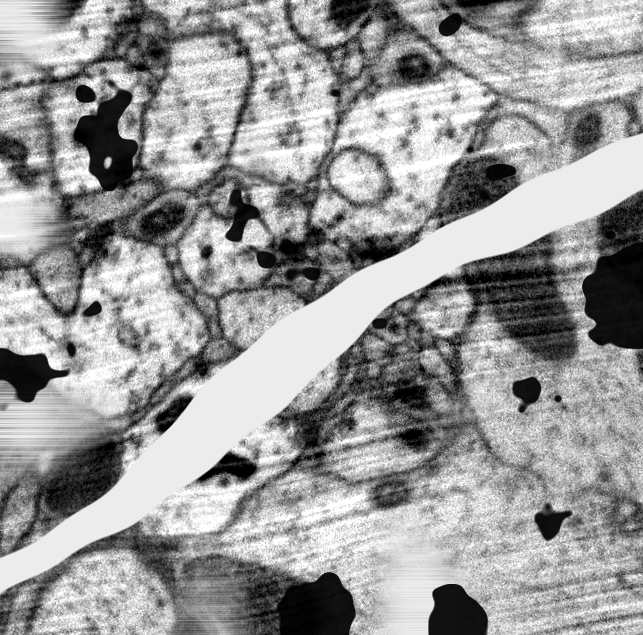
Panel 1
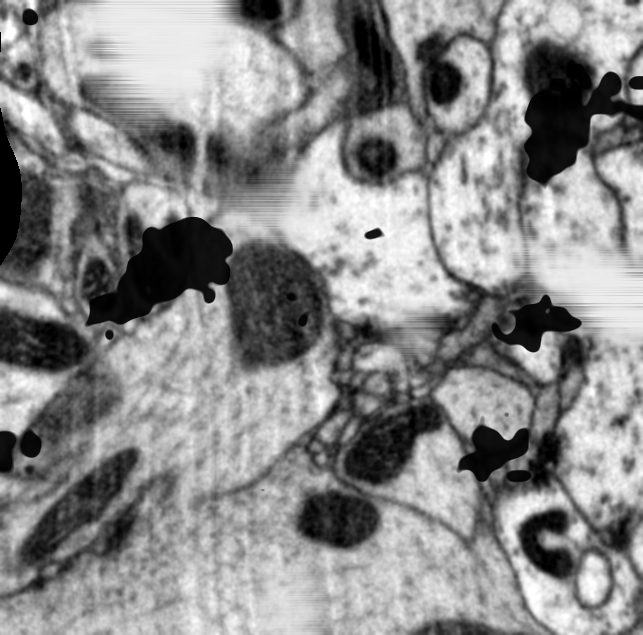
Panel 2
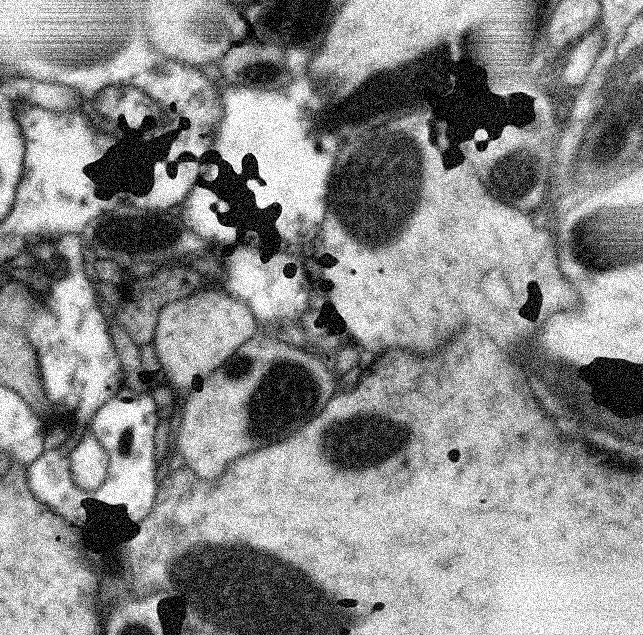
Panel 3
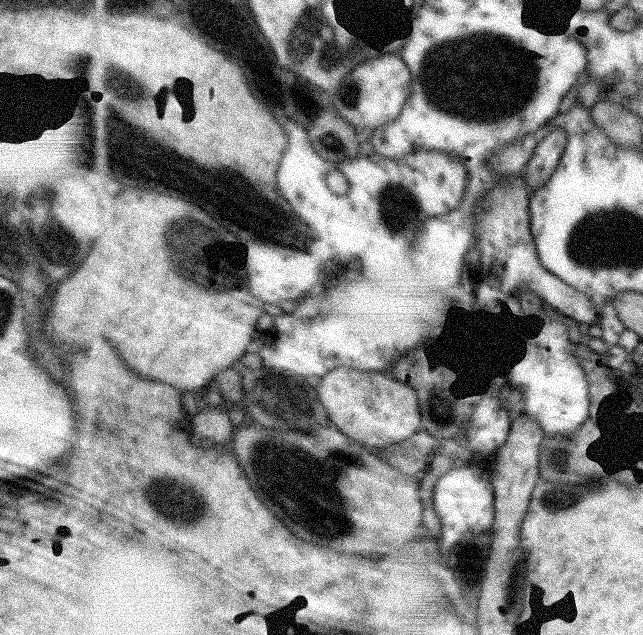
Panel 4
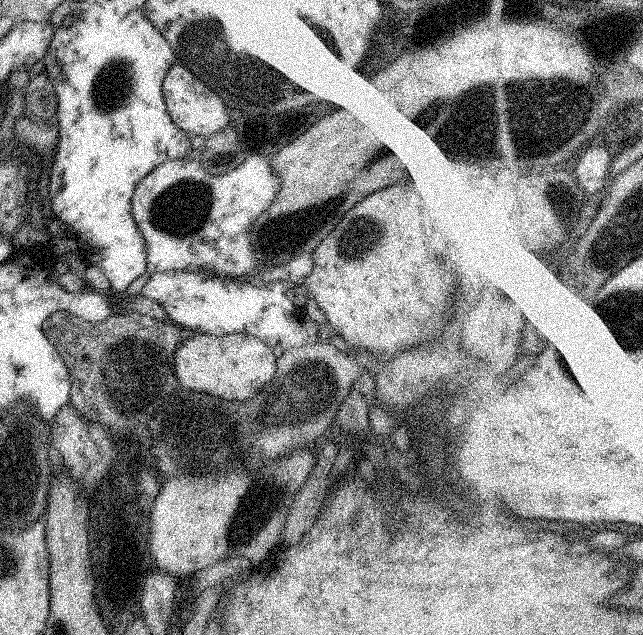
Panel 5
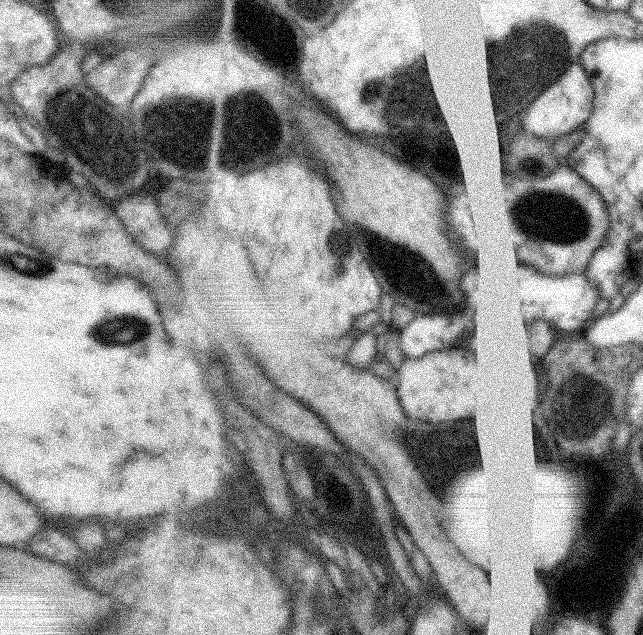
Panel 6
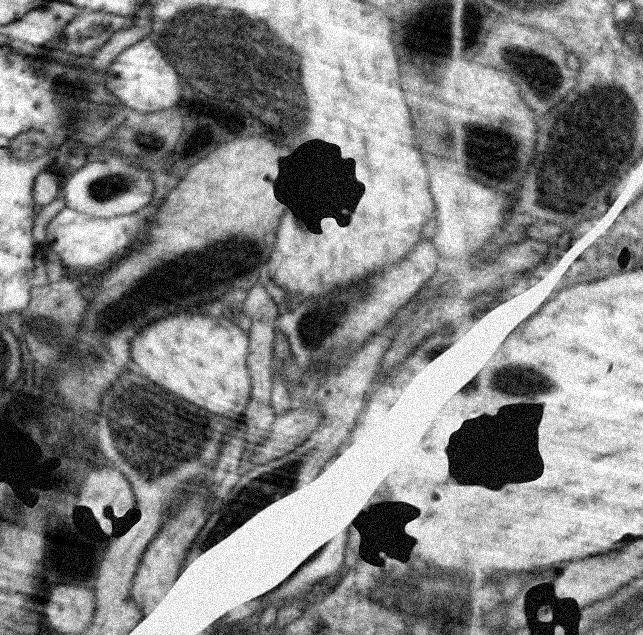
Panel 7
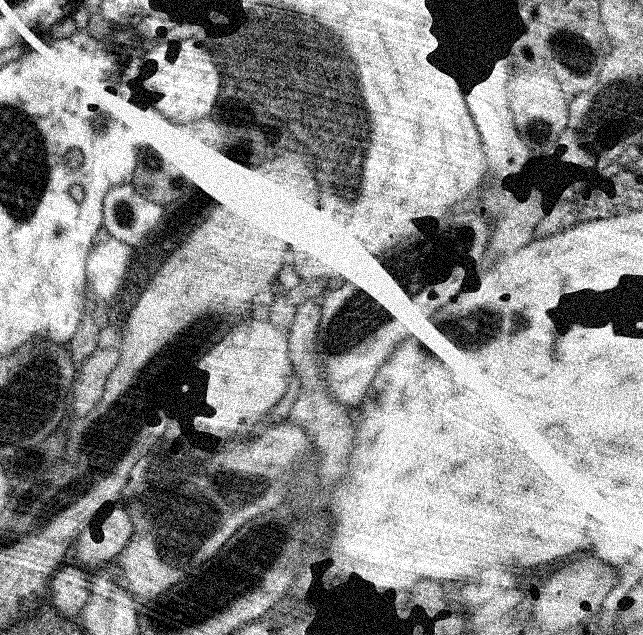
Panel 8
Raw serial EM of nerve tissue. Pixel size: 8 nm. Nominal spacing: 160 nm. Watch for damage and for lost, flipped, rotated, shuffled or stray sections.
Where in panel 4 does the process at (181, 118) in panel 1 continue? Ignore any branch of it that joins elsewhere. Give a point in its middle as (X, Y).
(508, 257)

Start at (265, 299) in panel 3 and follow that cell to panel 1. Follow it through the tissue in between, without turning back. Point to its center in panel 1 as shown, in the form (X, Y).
(448, 307)

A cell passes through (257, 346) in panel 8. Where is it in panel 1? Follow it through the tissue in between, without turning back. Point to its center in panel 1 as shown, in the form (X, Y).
(266, 320)

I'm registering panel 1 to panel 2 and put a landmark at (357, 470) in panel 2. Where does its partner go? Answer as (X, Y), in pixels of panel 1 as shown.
(413, 445)

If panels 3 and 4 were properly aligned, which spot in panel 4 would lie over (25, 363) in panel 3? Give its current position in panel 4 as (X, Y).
(533, 411)

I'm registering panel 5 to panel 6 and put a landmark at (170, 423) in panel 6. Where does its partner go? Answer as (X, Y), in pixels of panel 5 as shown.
(491, 442)

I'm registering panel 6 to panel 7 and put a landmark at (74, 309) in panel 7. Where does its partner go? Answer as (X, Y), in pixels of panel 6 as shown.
(575, 372)

